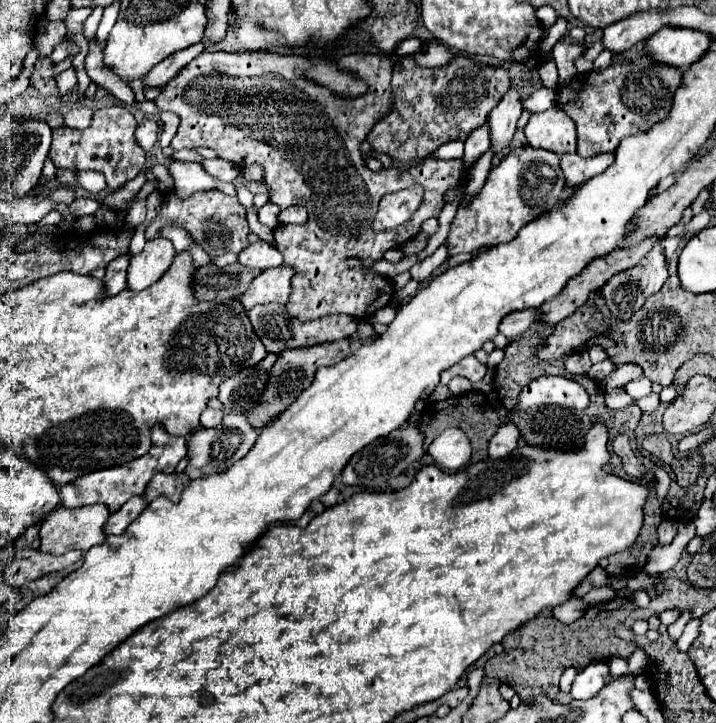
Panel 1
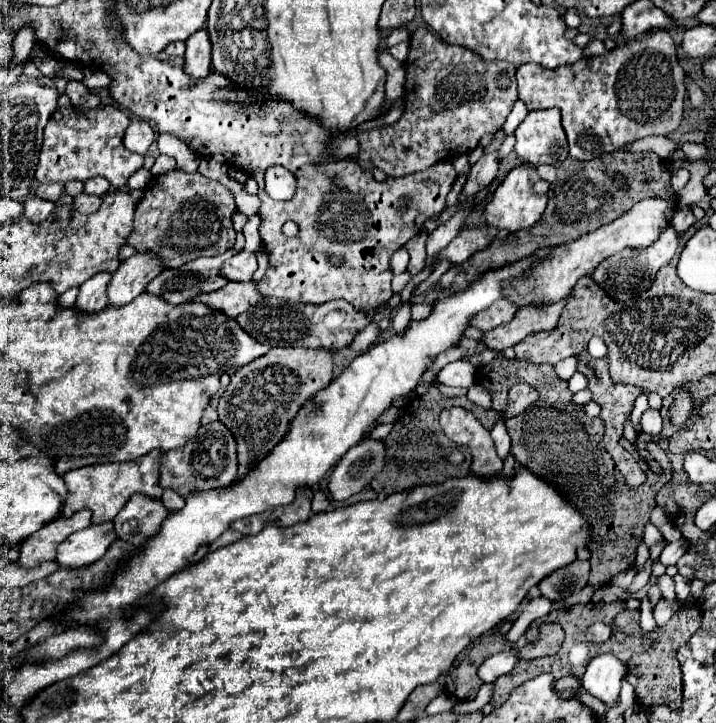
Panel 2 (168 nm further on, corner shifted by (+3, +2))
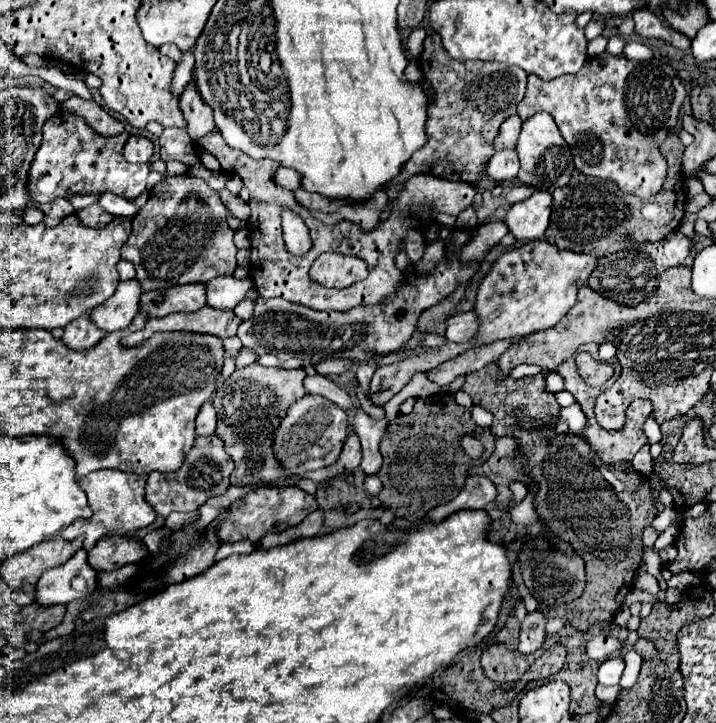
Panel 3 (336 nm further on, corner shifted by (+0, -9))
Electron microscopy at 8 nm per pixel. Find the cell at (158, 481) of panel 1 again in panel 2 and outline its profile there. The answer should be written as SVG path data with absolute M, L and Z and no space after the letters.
M134 493L114 519L116 533L122 541L130 545L140 545L140 541L156 533L166 515L168 509L160 499L148 497L144 493Z

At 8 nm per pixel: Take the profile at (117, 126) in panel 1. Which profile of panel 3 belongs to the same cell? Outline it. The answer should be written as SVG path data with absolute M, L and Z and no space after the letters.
M59 110L43 124L43 142L29 168L27 190L33 202L53 202L55 198L71 198L73 194L103 194L113 192L127 200L145 194L149 164L129 164L123 158L127 132L119 136L101 136L77 114Z

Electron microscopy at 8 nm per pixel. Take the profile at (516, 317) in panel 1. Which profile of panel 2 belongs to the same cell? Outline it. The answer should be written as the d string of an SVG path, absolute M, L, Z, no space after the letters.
M500 299L494 305L490 305L488 309L484 309L482 313L478 313L476 317L472 317L470 325L482 331L492 331L512 321L512 315L516 315L516 311L518 311L518 305L512 305L512 301L508 299Z

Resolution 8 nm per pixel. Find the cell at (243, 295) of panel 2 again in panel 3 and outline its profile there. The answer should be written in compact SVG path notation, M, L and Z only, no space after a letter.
M201 308L199 312L191 314L169 314L165 318L149 318L145 322L145 328L133 334L127 334L123 338L123 346L131 348L135 344L141 344L143 340L151 338L155 332L171 332L171 330L183 330L183 332L203 332L203 334L215 334L219 338L235 336L241 320L231 310L213 310L213 308Z

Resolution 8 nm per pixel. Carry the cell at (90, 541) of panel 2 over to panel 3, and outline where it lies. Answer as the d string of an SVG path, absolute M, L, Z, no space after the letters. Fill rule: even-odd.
M79 550L61 568L51 568L39 578L35 586L35 604L69 604L71 600L87 598L95 590L95 584L97 572L87 566L87 552ZM79 581L82 585L79 585Z

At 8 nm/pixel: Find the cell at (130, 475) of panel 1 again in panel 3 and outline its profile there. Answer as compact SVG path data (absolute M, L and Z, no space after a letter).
M99 470L99 472L91 472L87 476L79 478L79 484L89 498L93 516L87 520L75 520L73 524L69 524L63 530L61 536L65 540L73 540L83 534L85 536L83 548L91 550L97 544L97 540L103 536L127 536L127 534L133 534L141 528L153 524L157 514L145 500L145 480L147 480L147 476L125 474L119 470Z

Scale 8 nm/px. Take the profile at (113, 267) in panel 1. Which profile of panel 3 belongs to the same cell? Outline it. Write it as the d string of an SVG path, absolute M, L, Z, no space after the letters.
M85 312L79 320L73 320L71 324L65 326L65 334L61 336L63 344L67 344L67 348L75 348L75 350L87 350L93 348L99 340L103 340L103 336L107 336L107 332L99 330L91 320L89 320L89 312Z

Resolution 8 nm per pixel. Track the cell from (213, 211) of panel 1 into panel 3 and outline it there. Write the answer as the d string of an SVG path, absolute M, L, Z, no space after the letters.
M189 174L163 178L153 190L149 192L149 200L135 218L131 220L133 230L121 248L121 258L131 262L137 270L137 280L143 290L159 290L171 288L175 284L195 284L195 282L209 282L215 276L233 274L237 268L235 254L237 248L233 244L233 230L227 226L227 208L223 206L217 192L213 192L203 178L195 178Z

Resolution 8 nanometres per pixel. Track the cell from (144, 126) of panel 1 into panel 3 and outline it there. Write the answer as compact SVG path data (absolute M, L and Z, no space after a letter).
M129 136L129 140L125 142L125 148L123 148L123 156L127 162L135 162L135 164L151 162L153 144L151 144L151 140L147 140L143 136Z

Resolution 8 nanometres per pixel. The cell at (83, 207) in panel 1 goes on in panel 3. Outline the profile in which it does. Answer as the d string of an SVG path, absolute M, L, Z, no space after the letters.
M91 204L91 206L83 208L83 210L79 210L77 216L79 216L79 220L81 220L83 224L87 224L89 228L103 228L105 224L109 224L111 220L115 220L115 216L107 214L99 204Z

